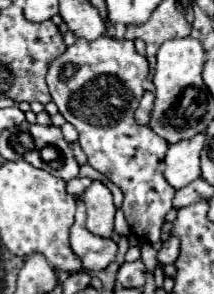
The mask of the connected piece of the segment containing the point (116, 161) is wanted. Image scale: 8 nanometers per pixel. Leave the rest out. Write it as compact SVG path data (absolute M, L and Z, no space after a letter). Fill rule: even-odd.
M99 36L97 40L77 38L77 42L71 44L49 66L47 84L59 112L65 116L67 122L71 122L79 130L79 142L89 158L89 164L101 174L105 174L115 186L121 188L125 196L123 212L131 230L139 238L151 244L159 244L165 216L173 208L175 188L163 176L165 152L169 148L169 142L157 136L151 126L141 126L135 122L135 110L141 102L141 96L145 94L143 80L147 80L147 76L149 76L149 60L147 56L135 50L135 44L131 40L115 40L115 38Z

